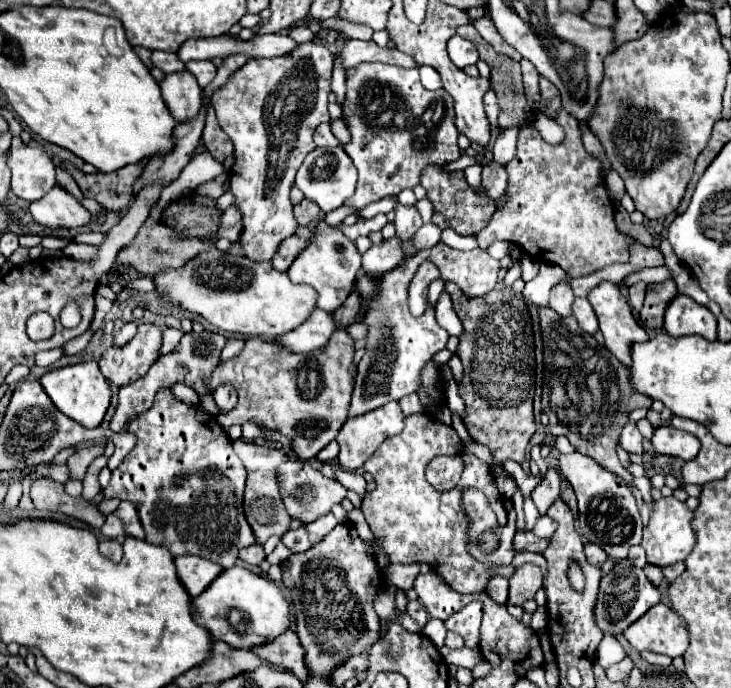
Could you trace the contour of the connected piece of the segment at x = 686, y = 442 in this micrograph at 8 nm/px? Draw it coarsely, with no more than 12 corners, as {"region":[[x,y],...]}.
{"region":[[672,426],[652,434],[652,448],[666,456],[690,460],[700,442]]}

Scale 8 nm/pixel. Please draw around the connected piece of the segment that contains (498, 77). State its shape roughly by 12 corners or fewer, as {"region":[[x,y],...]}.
{"region":[[472,24],[458,34],[478,46],[492,70],[498,126],[520,126],[530,112],[520,64],[480,38]]}

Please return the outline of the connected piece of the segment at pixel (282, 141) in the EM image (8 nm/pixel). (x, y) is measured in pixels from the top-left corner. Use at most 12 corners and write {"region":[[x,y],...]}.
{"region":[[320,42],[248,60],[212,94],[234,142],[240,250],[292,236],[290,186],[330,120]]}

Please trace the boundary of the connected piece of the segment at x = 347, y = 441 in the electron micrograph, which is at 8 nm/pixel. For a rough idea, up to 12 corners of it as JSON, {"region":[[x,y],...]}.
{"region":[[398,402],[348,418],[336,440],[338,460],[358,470],[376,448],[400,434]]}

